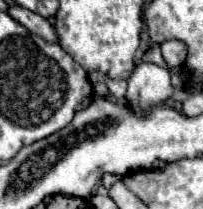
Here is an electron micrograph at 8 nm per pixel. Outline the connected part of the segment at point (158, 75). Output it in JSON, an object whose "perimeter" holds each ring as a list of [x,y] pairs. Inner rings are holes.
{"perimeter":[[[141,62],[129,78],[125,98],[135,112],[145,112],[149,106],[171,98],[171,94],[173,86],[169,82],[169,72],[153,62]]]}

